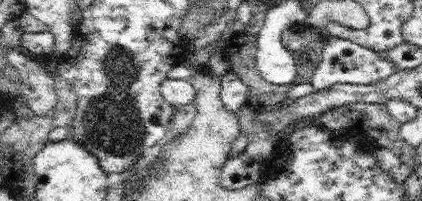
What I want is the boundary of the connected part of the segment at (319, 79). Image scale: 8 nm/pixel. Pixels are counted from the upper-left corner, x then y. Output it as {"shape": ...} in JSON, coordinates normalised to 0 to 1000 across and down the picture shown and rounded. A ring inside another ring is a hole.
{"shape":[[[780,179],[770,194],[765,279],[754,333],[739,363],[737,423],[744,448],[768,448],[801,413],[834,423],[891,423],[896,403],[915,403],[936,358],[919,289],[900,289],[893,254],[858,234],[825,194]]]}

